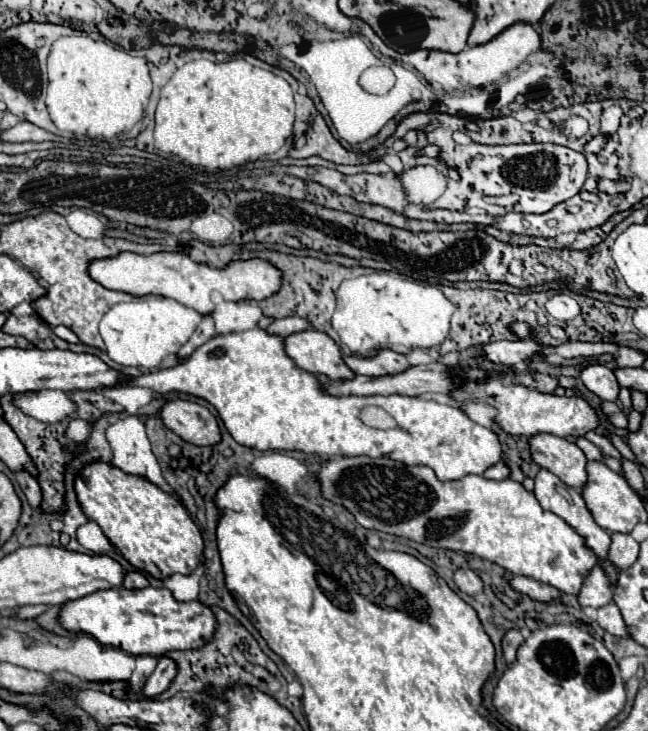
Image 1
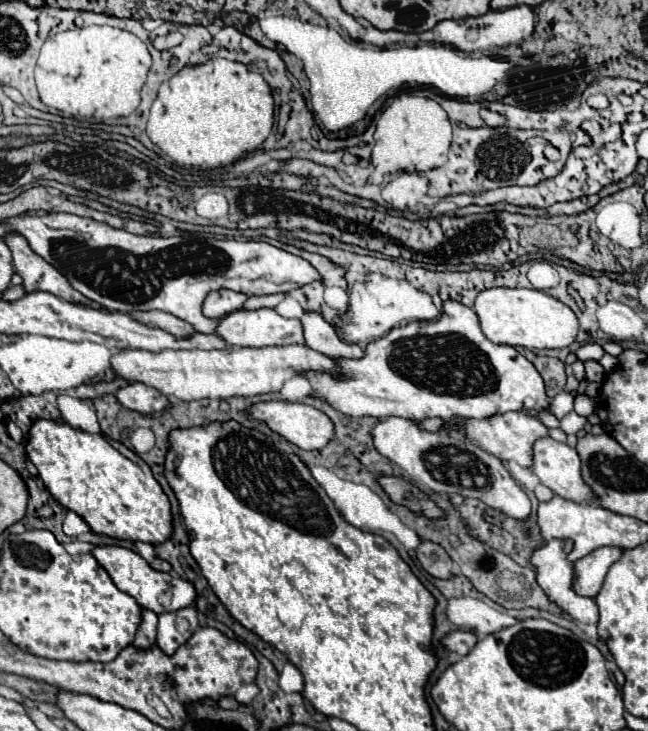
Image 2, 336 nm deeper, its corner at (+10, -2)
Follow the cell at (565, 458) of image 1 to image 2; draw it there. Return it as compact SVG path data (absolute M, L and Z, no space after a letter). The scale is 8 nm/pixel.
M505 412L505 414L493 414L493 418L449 418L447 424L441 428L445 434L463 434L469 442L475 446L481 446L485 452L497 456L499 460L515 460L519 466L531 466L533 458L533 442L541 436L547 436L547 428L535 418L521 412Z

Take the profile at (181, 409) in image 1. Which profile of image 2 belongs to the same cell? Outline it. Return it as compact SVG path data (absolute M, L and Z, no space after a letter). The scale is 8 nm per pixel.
M129 382L125 388L119 388L115 396L125 408L141 414L153 414L153 412L165 410L169 404L159 390L145 386L141 382Z

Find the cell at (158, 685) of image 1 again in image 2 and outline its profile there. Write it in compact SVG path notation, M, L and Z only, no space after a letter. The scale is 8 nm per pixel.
M183 608L175 612L159 614L159 630L157 630L157 646L163 648L165 654L173 654L181 644L185 644L191 634L199 628L197 610Z

